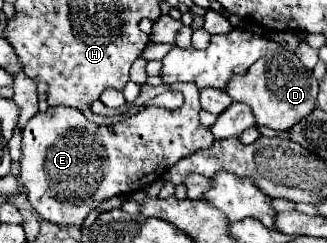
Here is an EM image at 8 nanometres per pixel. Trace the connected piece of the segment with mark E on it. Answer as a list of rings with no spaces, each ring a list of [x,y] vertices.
[[[177,82],[171,85],[184,95],[182,109],[162,109],[146,107],[140,113],[126,117],[114,125],[94,125],[80,109],[70,107],[48,107],[44,113],[36,113],[28,125],[22,129],[22,159],[20,159],[20,183],[26,189],[28,201],[36,213],[56,225],[76,225],[80,227],[90,211],[94,211],[102,201],[116,195],[130,195],[146,189],[158,181],[166,169],[178,163],[182,157],[192,155],[198,149],[206,149],[214,143],[212,133],[198,121],[200,111],[200,91],[191,82]]]

